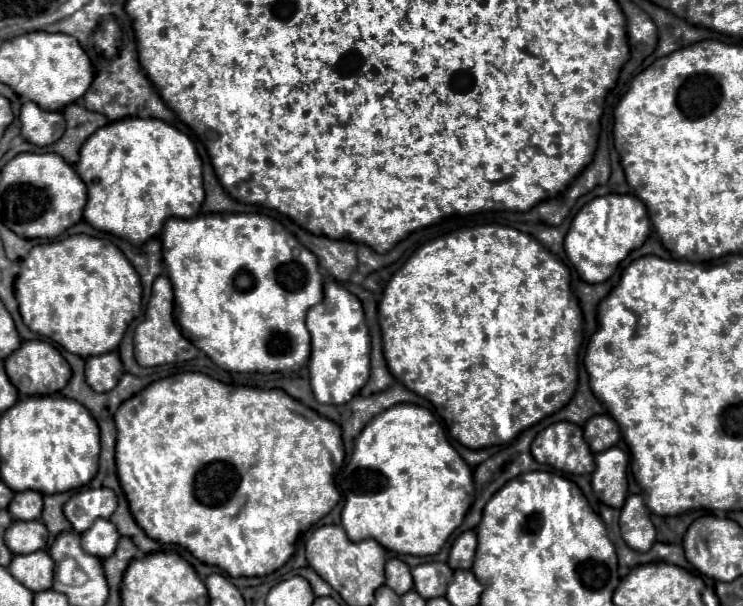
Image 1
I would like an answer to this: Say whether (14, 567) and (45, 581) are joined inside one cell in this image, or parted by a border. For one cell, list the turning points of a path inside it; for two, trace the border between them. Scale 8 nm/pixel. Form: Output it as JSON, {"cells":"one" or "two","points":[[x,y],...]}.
{"cells":"one","points":[[35,564],[45,572]]}

